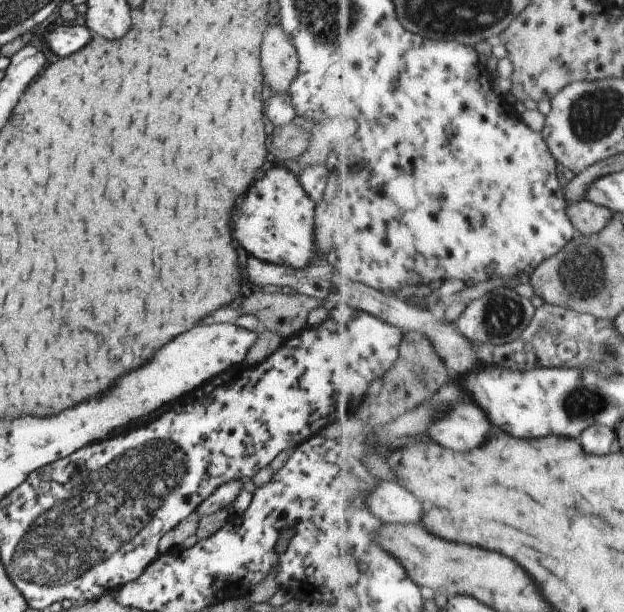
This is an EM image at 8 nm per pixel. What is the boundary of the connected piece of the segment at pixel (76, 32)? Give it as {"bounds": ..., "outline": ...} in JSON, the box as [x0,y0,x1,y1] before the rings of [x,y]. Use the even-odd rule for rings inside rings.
{"bounds":[44,24,91,57],"outline":[[[53,24],[44,33],[44,39],[55,55],[65,57],[79,51],[83,45],[87,45],[91,39],[91,33],[87,27],[81,27],[81,25]]]}

